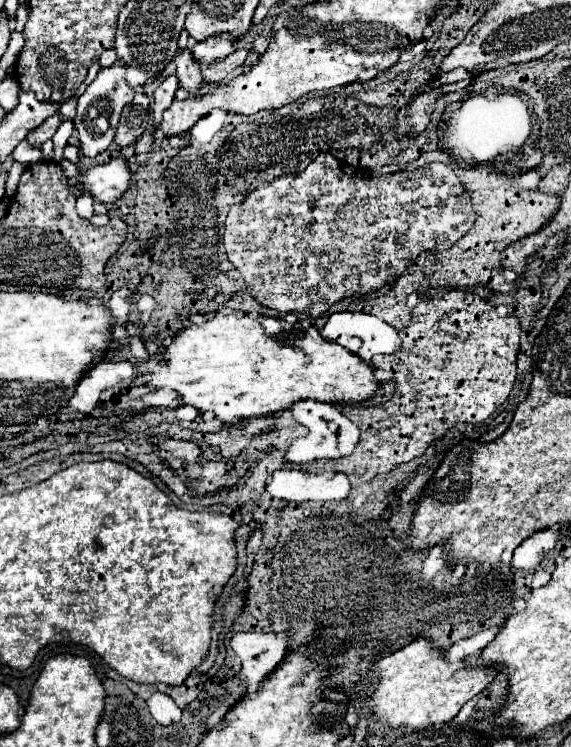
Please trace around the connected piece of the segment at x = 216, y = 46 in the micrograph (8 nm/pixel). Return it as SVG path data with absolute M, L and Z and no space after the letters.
M214 36L214 40L196 42L192 48L192 56L196 62L212 64L224 60L234 50L236 50L236 40L228 40L228 36Z

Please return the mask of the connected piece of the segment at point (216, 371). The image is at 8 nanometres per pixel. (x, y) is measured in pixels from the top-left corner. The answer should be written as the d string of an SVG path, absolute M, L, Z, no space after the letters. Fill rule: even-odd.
M216 314L212 316L212 320L200 324L200 326L190 326L180 330L176 336L170 338L170 344L166 346L166 356L170 362L160 362L156 356L150 356L146 362L138 364L138 370L142 372L142 376L148 378L148 386L150 388L172 388L176 390L184 404L190 404L202 412L214 412L214 416L222 422L232 422L232 420L240 420L240 418L262 418L262 416L270 416L282 410L288 410L294 402L300 400L318 400L318 402L346 402L346 404L358 404L364 402L368 398L372 398L378 390L378 380L374 376L374 368L370 364L366 364L362 358L358 358L356 354L352 354L350 350L342 348L336 342L328 342L320 336L320 332L314 326L304 326L302 322L286 322L286 320L272 320L272 318L264 318L264 326L260 320L244 314L244 316L236 316L236 314Z

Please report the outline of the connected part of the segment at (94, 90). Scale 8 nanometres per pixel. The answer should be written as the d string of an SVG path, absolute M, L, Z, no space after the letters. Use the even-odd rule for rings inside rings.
M120 62L112 64L110 68L102 68L98 72L96 80L78 98L78 114L74 118L74 126L76 126L78 138L80 138L80 150L84 156L94 158L96 154L110 148L110 144L114 142L116 130L118 130L118 120L120 120L122 108L126 104L130 104L132 98L134 98L134 90L128 88L128 84L124 80L124 66Z

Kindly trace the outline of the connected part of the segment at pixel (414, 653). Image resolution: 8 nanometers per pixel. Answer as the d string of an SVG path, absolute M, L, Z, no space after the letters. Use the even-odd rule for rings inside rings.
M420 636L408 646L400 648L400 652L390 654L374 664L380 682L376 692L366 702L362 700L362 710L356 710L352 702L348 702L350 714L372 712L372 716L384 718L392 730L398 728L426 728L440 722L450 722L460 708L480 694L496 676L494 666L478 666L472 668L466 662L450 664L444 660L444 652L430 638Z

